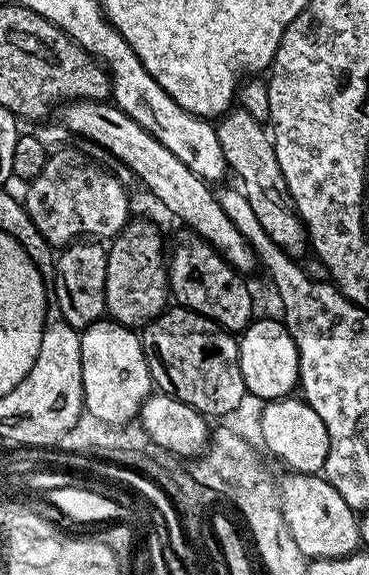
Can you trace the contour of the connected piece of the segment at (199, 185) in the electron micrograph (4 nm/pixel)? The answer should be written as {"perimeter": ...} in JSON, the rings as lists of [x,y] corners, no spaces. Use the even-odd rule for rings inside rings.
{"perimeter":[[[79,100],[60,109],[61,120],[69,132],[106,148],[121,164],[126,164],[141,179],[141,184],[170,212],[182,220],[184,227],[190,232],[198,232],[201,239],[214,248],[228,264],[237,272],[249,274],[252,268],[258,267],[257,258],[253,255],[253,247],[239,234],[239,230],[223,214],[217,201],[217,193],[206,181],[200,180],[163,142],[151,138],[139,122],[127,118],[123,110],[119,110],[112,102],[99,100]],[[210,188],[210,189],[209,189]]]}

